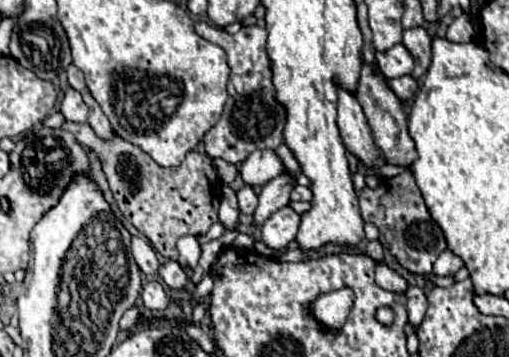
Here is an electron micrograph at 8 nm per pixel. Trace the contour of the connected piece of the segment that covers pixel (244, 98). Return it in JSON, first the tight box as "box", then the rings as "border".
{"box":[196,22,286,164],"border":[[[198,22],[196,32],[204,40],[210,40],[224,48],[230,66],[228,104],[224,104],[220,122],[204,136],[206,154],[210,158],[222,158],[232,164],[242,164],[242,160],[246,160],[246,156],[250,156],[254,150],[276,150],[284,142],[282,132],[286,126],[286,108],[282,108],[282,104],[278,104],[274,96],[270,58],[266,54],[266,30],[260,26],[244,26],[238,34],[228,34],[224,28],[208,22]]]}

